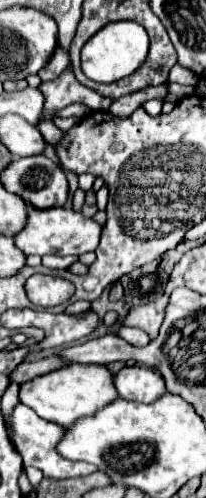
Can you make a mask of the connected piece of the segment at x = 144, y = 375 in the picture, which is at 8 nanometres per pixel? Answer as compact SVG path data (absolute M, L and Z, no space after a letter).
M133 365L121 369L115 375L115 387L123 399L139 403L153 403L157 401L157 397L167 393L161 375L145 365Z

